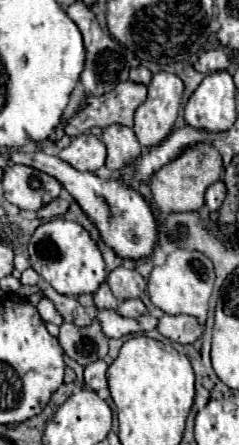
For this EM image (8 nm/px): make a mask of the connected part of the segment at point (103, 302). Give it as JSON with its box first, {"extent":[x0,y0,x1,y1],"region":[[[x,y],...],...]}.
{"extent":[94,286,118,310],"region":[[[100,286],[98,292],[94,294],[94,300],[96,300],[98,308],[110,308],[110,310],[118,308],[118,300],[114,298],[114,294],[110,292],[108,286]]]}

